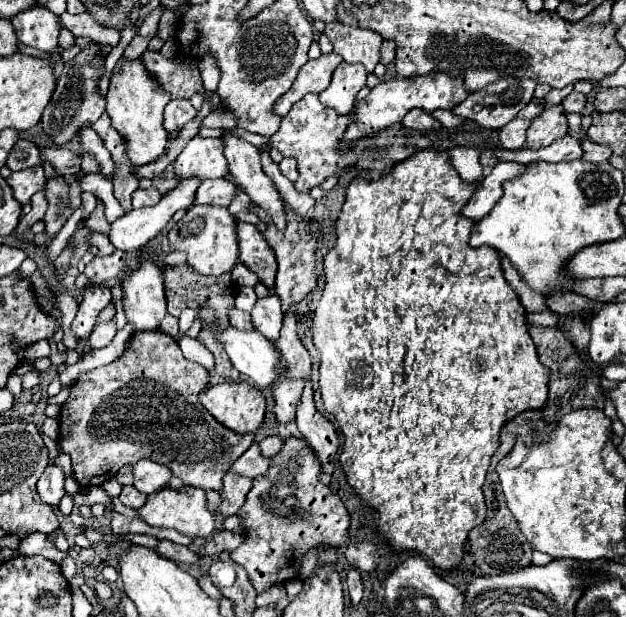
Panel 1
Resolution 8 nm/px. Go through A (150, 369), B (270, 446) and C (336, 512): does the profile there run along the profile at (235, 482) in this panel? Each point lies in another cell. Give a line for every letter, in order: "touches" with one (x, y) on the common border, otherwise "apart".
A: touches (221, 481)
B: apart
C: touches (246, 497)

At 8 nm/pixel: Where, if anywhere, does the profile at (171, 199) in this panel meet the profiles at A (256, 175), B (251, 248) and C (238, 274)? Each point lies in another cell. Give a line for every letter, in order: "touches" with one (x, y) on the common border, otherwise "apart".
A: apart
B: apart
C: apart

